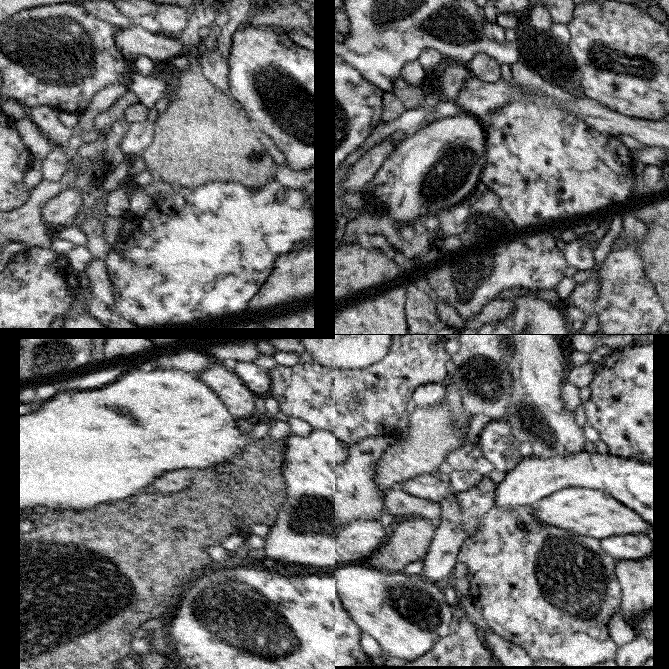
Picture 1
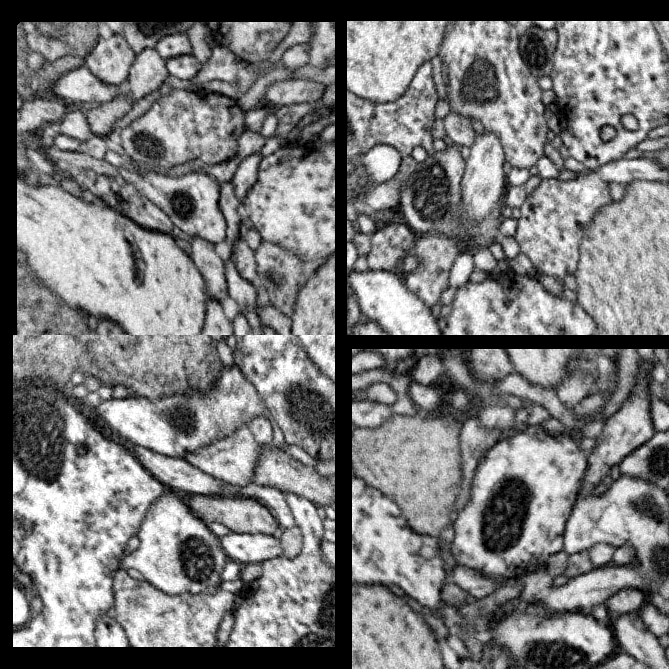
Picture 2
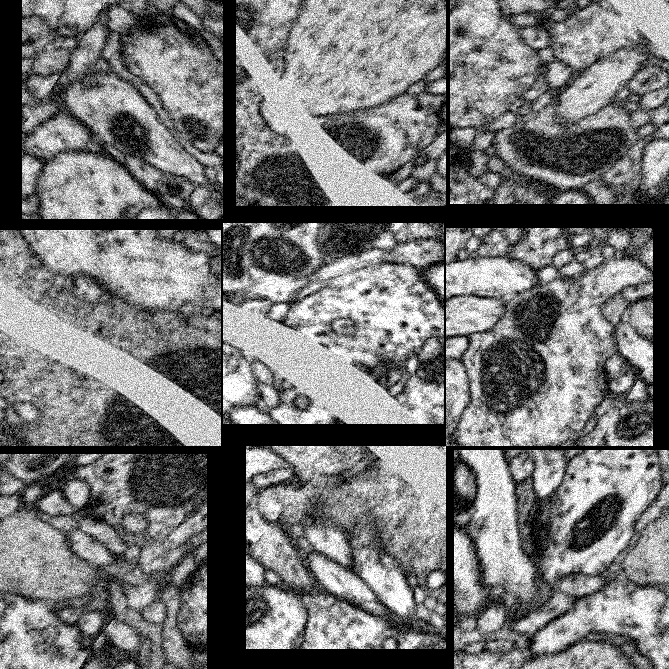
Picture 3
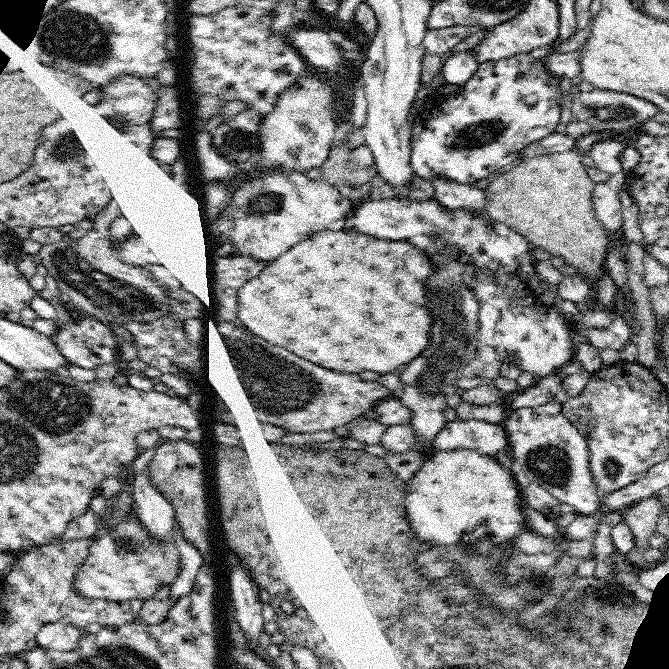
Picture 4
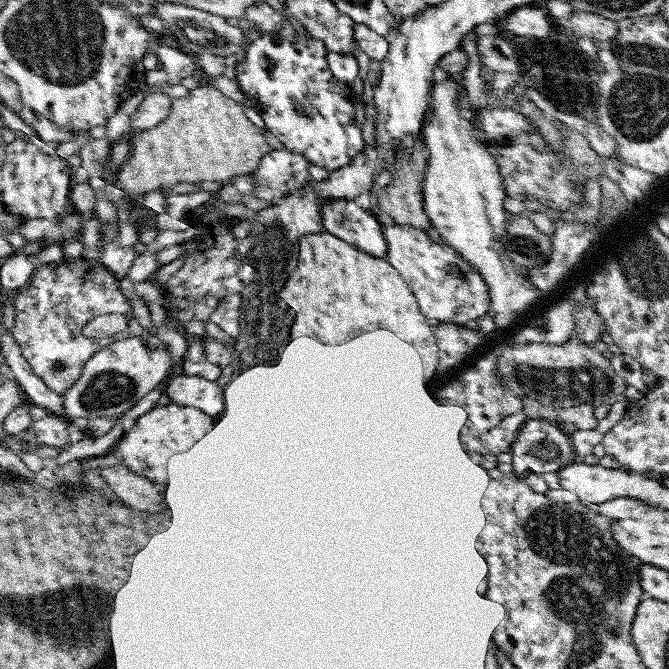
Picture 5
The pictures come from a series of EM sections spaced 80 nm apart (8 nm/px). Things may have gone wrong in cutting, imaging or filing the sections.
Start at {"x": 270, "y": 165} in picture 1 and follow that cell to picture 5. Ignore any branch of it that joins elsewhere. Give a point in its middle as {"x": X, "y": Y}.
{"x": 212, "y": 138}

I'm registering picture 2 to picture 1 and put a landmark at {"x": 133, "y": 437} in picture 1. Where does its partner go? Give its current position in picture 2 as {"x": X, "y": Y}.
{"x": 124, "y": 280}

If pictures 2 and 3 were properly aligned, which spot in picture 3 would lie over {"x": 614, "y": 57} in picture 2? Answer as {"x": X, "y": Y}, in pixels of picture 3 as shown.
{"x": 376, "y": 310}

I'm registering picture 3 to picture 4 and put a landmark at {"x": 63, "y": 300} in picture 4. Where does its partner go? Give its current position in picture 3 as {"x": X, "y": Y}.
{"x": 526, "y": 184}

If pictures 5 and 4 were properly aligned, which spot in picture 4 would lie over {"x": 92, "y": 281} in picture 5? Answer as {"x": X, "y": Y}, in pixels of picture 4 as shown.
{"x": 619, "y": 382}

